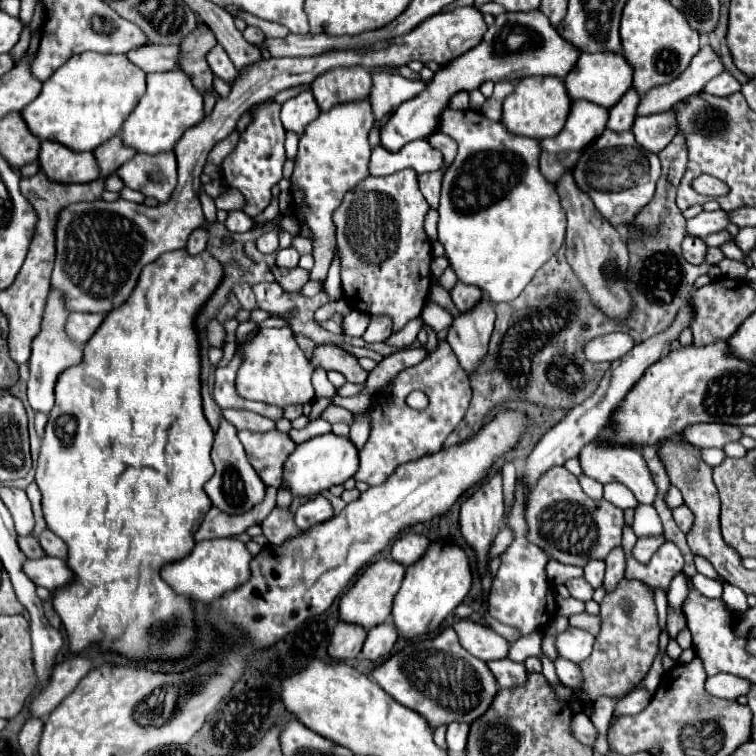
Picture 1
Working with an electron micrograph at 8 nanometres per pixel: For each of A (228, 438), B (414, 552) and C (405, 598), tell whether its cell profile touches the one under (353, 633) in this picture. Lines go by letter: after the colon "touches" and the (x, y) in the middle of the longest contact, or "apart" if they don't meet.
A: apart
B: apart
C: apart

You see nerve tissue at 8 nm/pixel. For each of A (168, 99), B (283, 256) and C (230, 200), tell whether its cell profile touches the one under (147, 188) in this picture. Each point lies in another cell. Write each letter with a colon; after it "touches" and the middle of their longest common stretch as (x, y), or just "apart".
A: touches (154, 153)
B: apart
C: apart

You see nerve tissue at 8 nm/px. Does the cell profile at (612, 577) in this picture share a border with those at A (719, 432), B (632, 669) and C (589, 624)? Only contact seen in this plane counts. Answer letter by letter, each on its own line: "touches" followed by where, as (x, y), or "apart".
A: apart
B: touches (615, 586)
C: apart

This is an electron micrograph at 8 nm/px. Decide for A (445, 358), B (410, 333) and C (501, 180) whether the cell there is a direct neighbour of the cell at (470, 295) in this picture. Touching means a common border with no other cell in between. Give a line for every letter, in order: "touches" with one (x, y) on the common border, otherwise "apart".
A: apart
B: apart
C: touches (474, 286)

